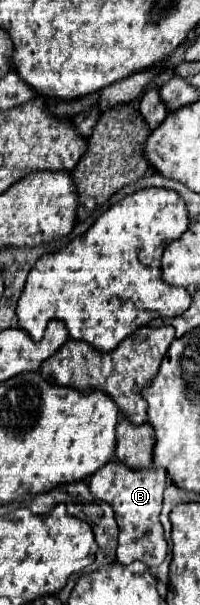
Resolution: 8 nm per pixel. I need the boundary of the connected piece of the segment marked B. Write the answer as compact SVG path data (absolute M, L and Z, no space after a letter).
M109 461L89 479L89 491L97 501L105 501L115 511L119 525L119 547L117 563L129 565L133 561L145 563L151 571L157 569L167 557L167 541L159 523L163 491L167 485L165 469L139 469L133 471L117 461Z

